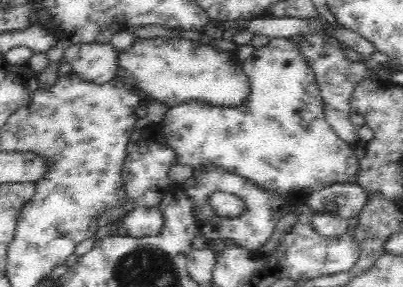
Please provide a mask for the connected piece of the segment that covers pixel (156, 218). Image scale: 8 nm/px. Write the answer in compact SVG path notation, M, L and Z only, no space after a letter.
M159 207L131 210L122 220L128 238L155 236L164 224L164 209Z

